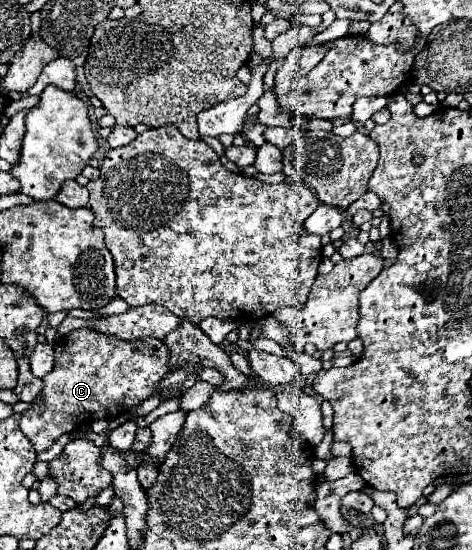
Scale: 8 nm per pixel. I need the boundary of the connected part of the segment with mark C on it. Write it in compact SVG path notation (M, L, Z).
M76 329L68 333L66 337L60 337L54 343L56 351L56 363L54 369L42 379L44 387L40 397L30 403L30 409L22 413L20 417L20 429L22 433L32 441L36 453L44 453L52 447L52 443L64 435L72 433L78 427L88 425L90 421L98 419L114 419L138 403L146 401L154 393L160 391L160 381L168 377L172 371L168 363L168 353L164 355L164 345L158 339L136 339L136 341L122 341L118 337L108 337L104 333L92 331L92 329Z

